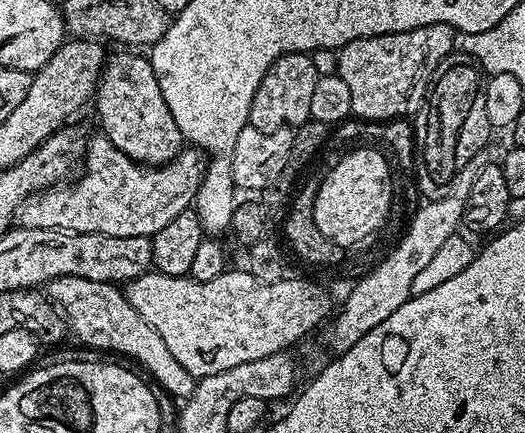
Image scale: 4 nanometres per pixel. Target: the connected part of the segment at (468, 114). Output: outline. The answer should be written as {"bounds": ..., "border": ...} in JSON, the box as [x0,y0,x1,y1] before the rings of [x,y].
{"bounds":[413,51,493,201],"border":[[[455,51],[439,64],[439,70],[431,78],[431,88],[427,90],[427,100],[413,121],[415,131],[415,176],[417,189],[424,193],[427,201],[437,201],[444,197],[455,176],[473,159],[473,155],[484,152],[487,140],[493,136],[489,115],[485,115],[485,74],[472,58]]]}

